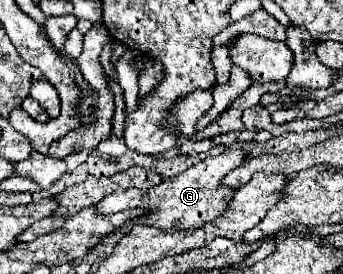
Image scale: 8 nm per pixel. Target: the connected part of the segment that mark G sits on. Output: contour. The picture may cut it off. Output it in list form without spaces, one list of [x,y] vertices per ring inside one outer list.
[[[243,147],[227,149],[217,157],[209,155],[203,161],[185,169],[181,175],[171,177],[169,181],[163,179],[153,189],[147,189],[147,191],[125,189],[121,193],[111,193],[109,197],[105,197],[97,205],[97,211],[101,215],[111,215],[111,213],[131,209],[131,207],[149,207],[147,219],[143,221],[145,225],[153,225],[159,229],[193,229],[193,227],[199,227],[199,225],[213,221],[225,213],[225,209],[229,207],[229,201],[235,195],[235,189],[225,189],[225,185],[221,185],[221,181],[231,169],[235,169],[243,161],[247,161],[247,153]]]

